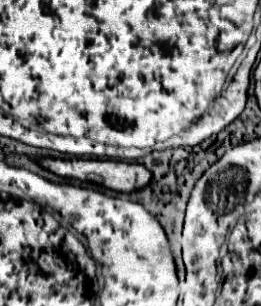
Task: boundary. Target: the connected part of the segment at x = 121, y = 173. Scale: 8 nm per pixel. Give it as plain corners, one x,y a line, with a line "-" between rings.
36,159
40,167
66,179
102,185
118,193
130,193
150,183
152,173
140,163
126,163
116,159

